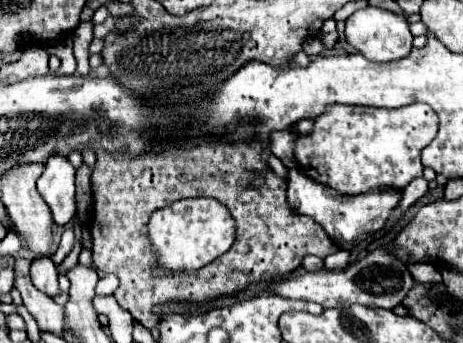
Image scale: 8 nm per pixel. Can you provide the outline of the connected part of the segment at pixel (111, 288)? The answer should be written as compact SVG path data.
M106 274L99 279L95 291L97 295L108 296L112 295L118 286L118 278L113 274Z

